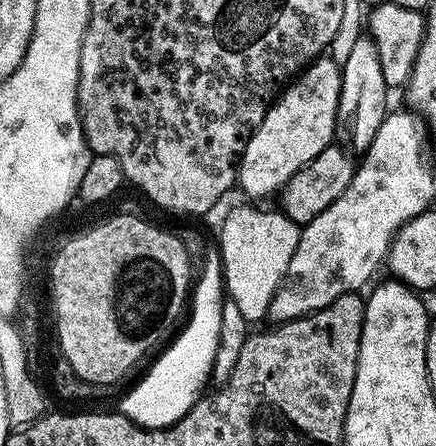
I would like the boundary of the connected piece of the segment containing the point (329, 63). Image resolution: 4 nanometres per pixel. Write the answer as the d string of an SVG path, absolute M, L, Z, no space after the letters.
M322 56L316 62L309 63L300 74L296 75L286 85L277 101L269 107L263 116L263 124L251 136L247 148L241 157L239 167L239 190L246 194L246 199L269 198L280 195L285 186L296 174L305 167L319 152L334 145L337 133L337 109L339 108L339 94L341 92L341 68L328 56Z

